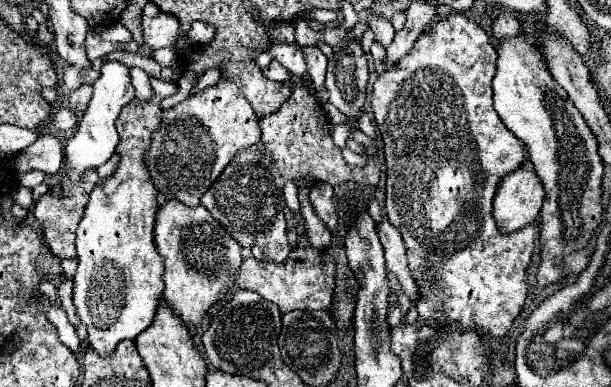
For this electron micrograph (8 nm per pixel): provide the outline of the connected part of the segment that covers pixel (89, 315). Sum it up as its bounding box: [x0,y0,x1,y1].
[73,79,177,358]

